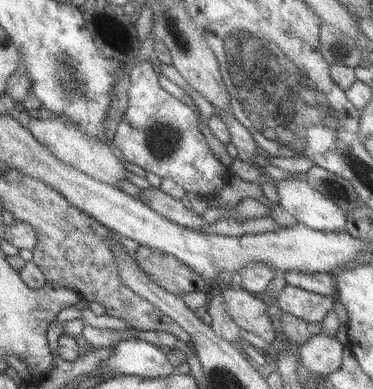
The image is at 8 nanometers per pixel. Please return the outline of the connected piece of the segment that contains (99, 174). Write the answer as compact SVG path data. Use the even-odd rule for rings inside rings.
M32 115L27 129L35 141L46 148L56 160L64 163L64 165L74 167L74 170L78 170L88 178L114 188L118 188L118 183L125 180L125 169L120 161L114 157L106 142L84 135L63 117L56 115L43 120Z

